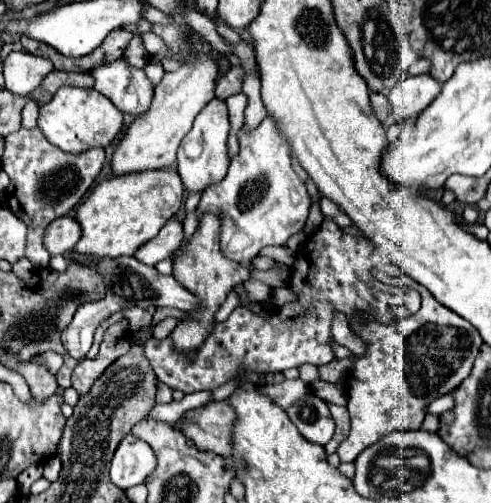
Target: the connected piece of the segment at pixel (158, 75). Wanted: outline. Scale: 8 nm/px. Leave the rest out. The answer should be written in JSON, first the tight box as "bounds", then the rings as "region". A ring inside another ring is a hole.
{"bounds":[144,61,164,87],"region":[[[148,61],[148,63],[146,63],[146,67],[144,67],[144,71],[146,71],[146,75],[148,75],[148,79],[152,81],[152,87],[156,87],[156,85],[158,85],[158,81],[162,79],[162,73],[164,73],[164,69],[162,69],[160,65],[154,65],[152,61]]]}

